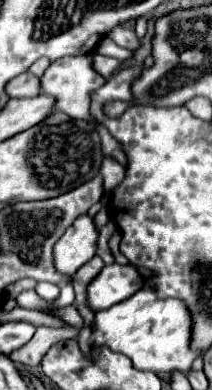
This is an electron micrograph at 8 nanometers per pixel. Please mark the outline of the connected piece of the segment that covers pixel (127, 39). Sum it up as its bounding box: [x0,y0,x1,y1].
[108,27,140,51]

